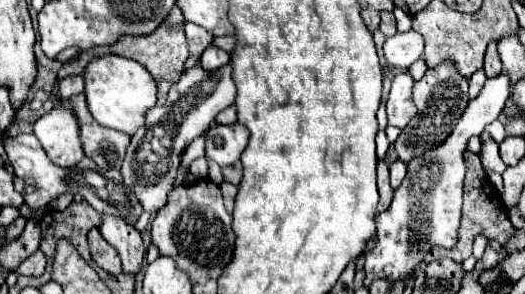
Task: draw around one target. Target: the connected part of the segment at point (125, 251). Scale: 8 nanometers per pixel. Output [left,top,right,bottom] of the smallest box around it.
[99,213,145,275]

